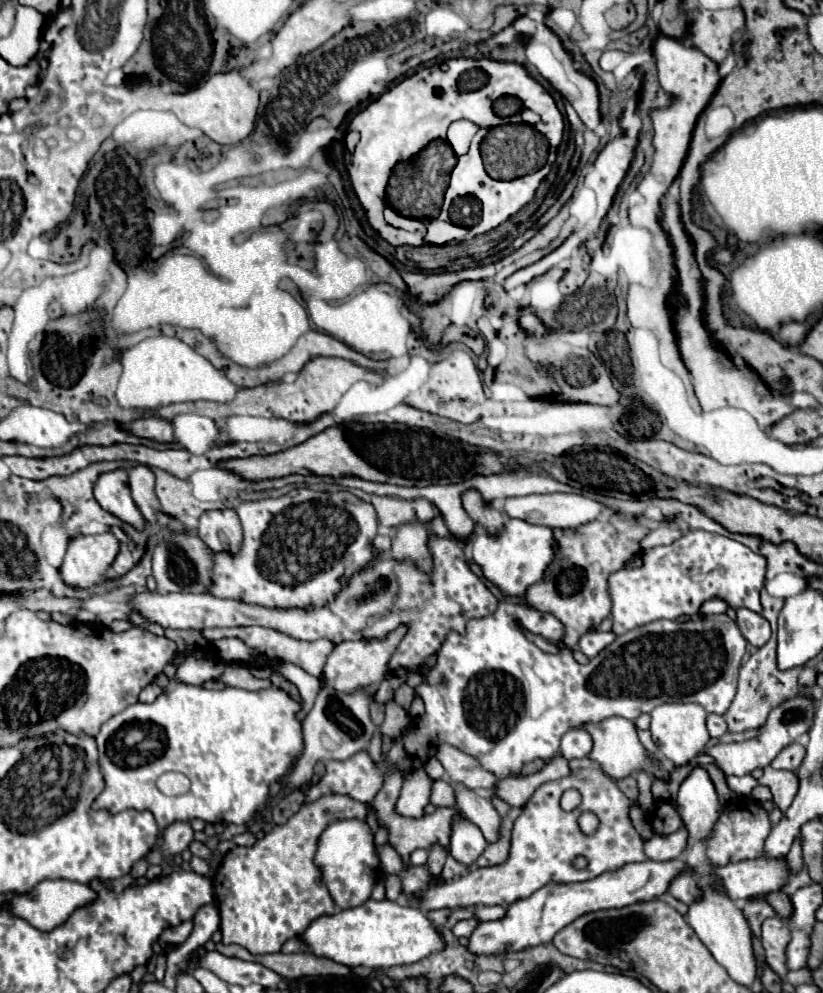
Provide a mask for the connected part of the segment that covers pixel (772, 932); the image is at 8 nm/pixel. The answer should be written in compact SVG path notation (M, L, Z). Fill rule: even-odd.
M770 917L762 923L762 947L766 951L766 963L768 967L778 973L780 977L786 977L786 961L784 961L784 949L790 943L790 931L784 925L780 917Z

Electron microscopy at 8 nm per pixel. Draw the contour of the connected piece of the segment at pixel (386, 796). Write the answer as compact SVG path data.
M388 763L386 765L386 779L384 779L384 785L382 789L378 791L376 799L372 801L372 805L376 807L378 811L378 819L382 825L388 827L390 831L390 845L400 853L402 861L404 861L404 869L408 867L408 855L422 847L422 849L430 849L432 845L442 845L442 847L448 847L450 843L450 835L452 835L452 825L454 825L454 819L460 813L458 807L438 807L436 813L432 815L424 815L420 819L408 819L408 817L400 817L394 813L394 805L396 805L396 789L402 789L402 781L404 781L404 775L402 771L394 765L394 763Z

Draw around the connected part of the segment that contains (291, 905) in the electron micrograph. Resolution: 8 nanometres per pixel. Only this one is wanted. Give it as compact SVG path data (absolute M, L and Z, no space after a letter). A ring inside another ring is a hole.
M324 795L312 803L304 803L298 813L294 813L286 823L272 827L262 839L258 839L252 847L234 847L228 851L212 877L214 887L214 903L220 911L220 931L222 943L236 943L248 949L252 955L278 953L290 937L300 937L312 921L324 915L334 915L336 907L328 889L320 879L320 871L314 867L312 859L316 853L316 843L324 827L336 819L364 819L366 805L346 797L346 795Z

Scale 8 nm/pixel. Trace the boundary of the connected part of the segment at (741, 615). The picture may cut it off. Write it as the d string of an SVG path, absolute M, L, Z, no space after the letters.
M740 609L736 615L736 625L738 625L740 633L744 635L744 639L754 647L762 647L770 639L770 625L758 613Z

